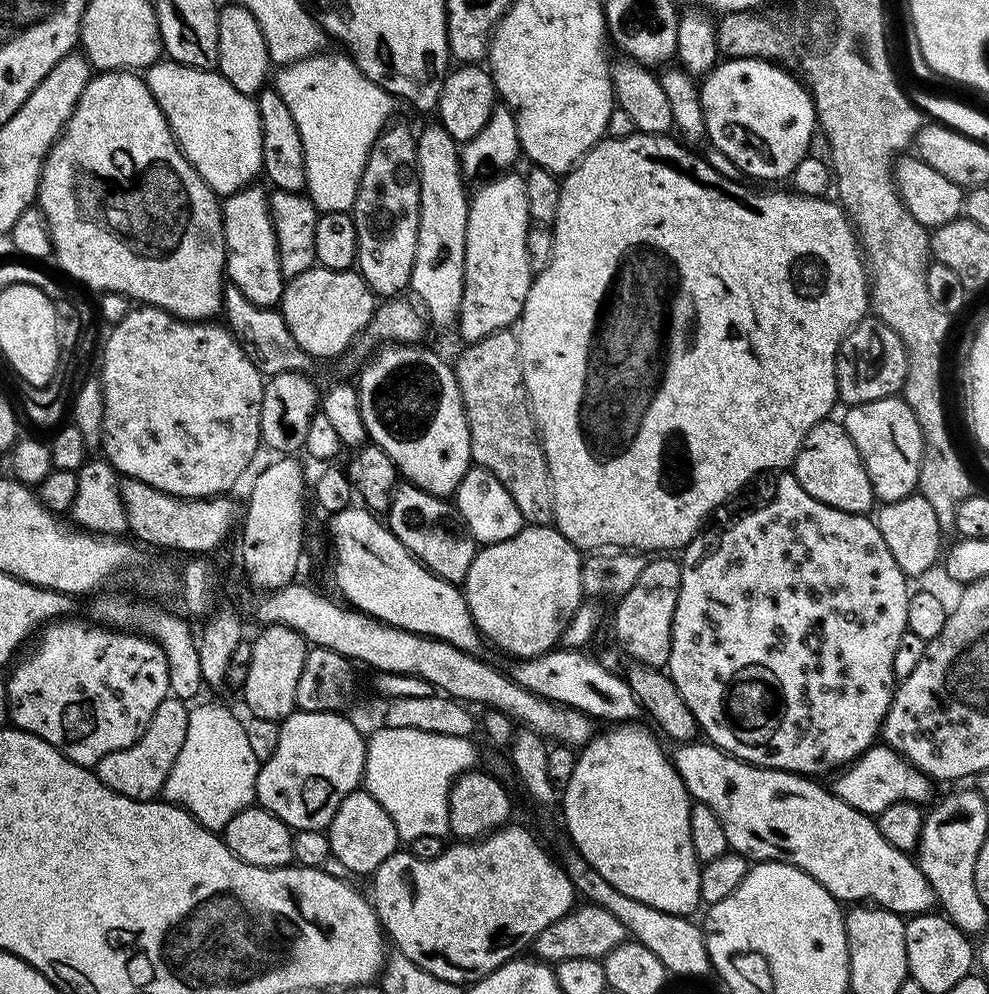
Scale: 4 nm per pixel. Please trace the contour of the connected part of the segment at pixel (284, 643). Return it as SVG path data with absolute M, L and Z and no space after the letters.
M270 624L259 629L260 637L253 639L252 653L244 677L244 704L249 713L258 718L274 721L285 720L297 711L296 691L298 678L302 675L302 662L310 647L294 630L281 624Z

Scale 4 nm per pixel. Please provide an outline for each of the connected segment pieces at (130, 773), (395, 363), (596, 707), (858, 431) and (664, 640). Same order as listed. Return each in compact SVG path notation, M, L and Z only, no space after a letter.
M169 694L158 706L158 710L154 710L154 718L150 718L138 742L114 754L106 754L106 758L96 763L94 771L98 779L110 786L110 790L131 800L157 799L164 791L164 783L170 770L174 768L178 750L182 750L182 742L186 742L188 710L189 705L185 701Z
M389 343L381 347L384 349L365 366L358 383L362 422L368 431L368 440L390 454L397 473L405 481L431 495L448 498L455 493L468 469L473 467L470 426L453 365L449 361L447 364L438 353L420 347L424 346Z
M553 650L541 656L532 656L529 660L517 659L510 669L512 680L518 686L530 690L556 704L566 708L576 708L585 712L593 721L612 720L608 722L632 722L637 719L638 705L630 686L623 675L603 668L596 660L584 656L580 650Z
M894 395L878 402L851 405L847 411L842 423L866 466L877 501L889 504L913 495L920 487L924 461L924 435L914 410L899 395Z
M649 559L646 570L638 574L638 582L619 597L616 608L616 640L635 663L663 669L670 658L674 606L681 586L681 568L675 559Z

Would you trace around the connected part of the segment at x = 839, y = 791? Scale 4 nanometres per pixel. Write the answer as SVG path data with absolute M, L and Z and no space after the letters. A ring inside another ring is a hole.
M883 742L867 748L855 762L847 765L837 776L840 777L834 785L836 796L842 798L842 802L873 818L878 817L891 804L923 802L922 800L928 796L928 784L930 785L929 777Z

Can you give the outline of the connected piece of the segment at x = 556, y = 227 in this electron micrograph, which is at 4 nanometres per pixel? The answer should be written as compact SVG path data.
M637 134L621 140L605 138L593 146L583 156L579 164L563 177L560 185L561 201L558 204L556 221L551 225L554 238L554 254L546 270L535 273L530 290L526 294L524 309L518 321L520 337L520 361L524 385L528 391L528 403L532 406L532 416L536 420L536 430L540 433L540 445L544 448L550 478L554 486L554 527L581 550L635 550L645 554L664 554L667 548L682 550L705 527L704 519L719 504L724 504L743 484L748 484L759 472L788 470L796 463L796 455L804 445L804 439L822 421L833 415L832 407L838 404L836 395L836 359L840 343L848 331L870 312L870 276L866 271L866 260L858 247L856 229L852 227L847 212L835 199L819 196L802 196L795 191L755 192L740 180L723 177L707 164L705 157L695 156L691 147L668 134Z

